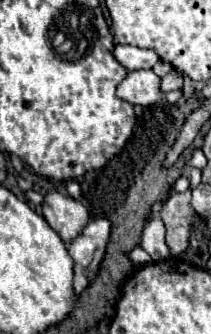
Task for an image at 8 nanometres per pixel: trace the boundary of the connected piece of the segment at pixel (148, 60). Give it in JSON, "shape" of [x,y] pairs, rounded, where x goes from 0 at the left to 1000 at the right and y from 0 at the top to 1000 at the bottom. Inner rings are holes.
{"shape":[[[550,135],[540,165],[550,165],[550,177],[607,213],[720,207],[758,183],[758,171],[749,171],[739,153],[720,153],[720,147],[664,147],[664,141],[626,141],[626,135]]]}

